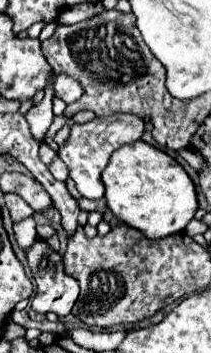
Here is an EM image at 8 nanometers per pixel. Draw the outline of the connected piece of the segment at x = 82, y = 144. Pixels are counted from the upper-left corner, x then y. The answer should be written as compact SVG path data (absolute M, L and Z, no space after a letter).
M116 113L110 117L96 117L90 123L72 125L72 133L68 145L60 147L60 159L68 165L70 177L76 183L76 189L88 199L102 199L104 197L104 183L100 181L100 173L106 167L110 155L126 143L138 141L144 133L144 121L140 117L128 113Z

